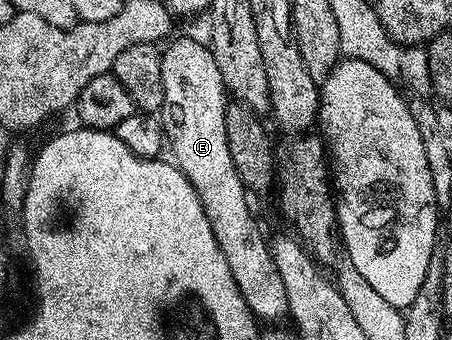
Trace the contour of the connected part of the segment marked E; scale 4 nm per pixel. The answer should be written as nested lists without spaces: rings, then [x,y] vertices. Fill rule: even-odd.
[[[188,37],[174,42],[168,50],[165,48],[162,53],[162,81],[164,83],[163,112],[168,113],[166,137],[170,142],[170,153],[172,149],[173,155],[176,156],[175,164],[186,180],[192,184],[202,203],[206,219],[212,224],[214,239],[226,259],[226,267],[230,267],[230,275],[234,275],[234,283],[238,283],[238,291],[242,291],[242,299],[246,299],[250,311],[261,322],[283,322],[280,320],[283,317],[285,320],[289,316],[286,283],[282,283],[282,275],[278,275],[269,244],[256,230],[256,221],[248,210],[249,194],[231,159],[229,144],[226,141],[226,115],[230,97],[224,88],[224,80],[218,71],[218,63],[214,63],[211,48],[207,44],[199,45]]]

